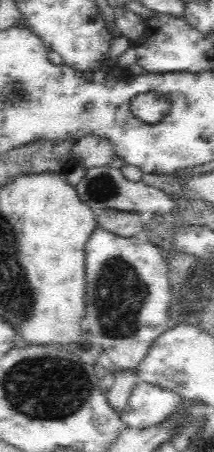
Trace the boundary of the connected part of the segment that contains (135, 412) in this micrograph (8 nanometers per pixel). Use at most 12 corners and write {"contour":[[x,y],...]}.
{"contour":[[139,381],[119,417],[153,426],[178,411],[182,397]]}

